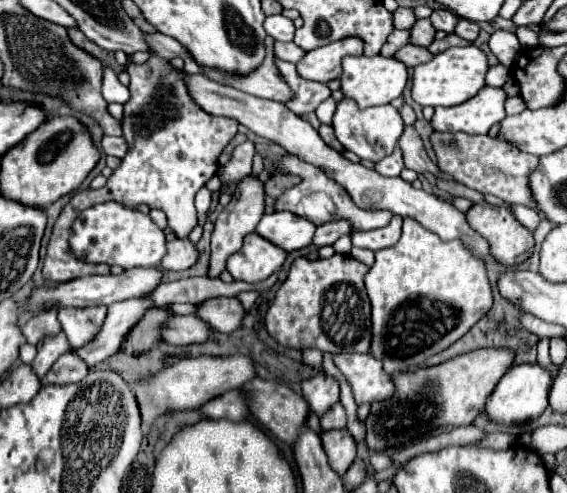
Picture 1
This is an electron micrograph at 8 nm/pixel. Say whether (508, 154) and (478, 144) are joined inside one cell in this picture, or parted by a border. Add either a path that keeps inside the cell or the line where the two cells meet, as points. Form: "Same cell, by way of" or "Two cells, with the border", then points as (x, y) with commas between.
Same cell, by way of (508, 157), (475, 152)

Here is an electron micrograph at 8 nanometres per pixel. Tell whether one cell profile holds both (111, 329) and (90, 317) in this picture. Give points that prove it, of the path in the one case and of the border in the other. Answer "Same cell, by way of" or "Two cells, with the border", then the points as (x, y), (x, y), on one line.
Two cells, with the border (71, 348), (83, 347), (94, 338), (95, 332), (99, 331), (103, 320), (106, 318), (107, 308)

